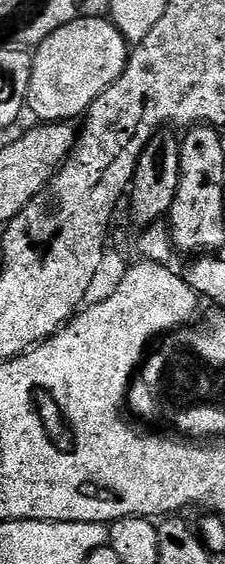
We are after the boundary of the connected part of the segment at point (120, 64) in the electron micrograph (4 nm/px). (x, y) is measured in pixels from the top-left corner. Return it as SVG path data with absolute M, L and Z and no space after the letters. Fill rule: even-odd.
M106 17L79 19L65 24L33 50L26 109L30 113L32 110L39 117L36 119L43 124L67 124L75 120L71 118L82 119L93 100L97 100L97 96L101 96L105 88L113 85L121 72L125 72L127 62L131 59L131 51L127 37Z

